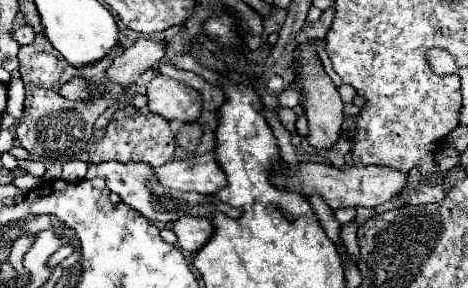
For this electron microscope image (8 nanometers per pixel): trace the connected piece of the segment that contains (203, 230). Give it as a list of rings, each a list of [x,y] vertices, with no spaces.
[[[178,220],[174,224],[174,234],[178,236],[178,246],[188,252],[198,252],[210,240],[214,226],[210,220]]]

